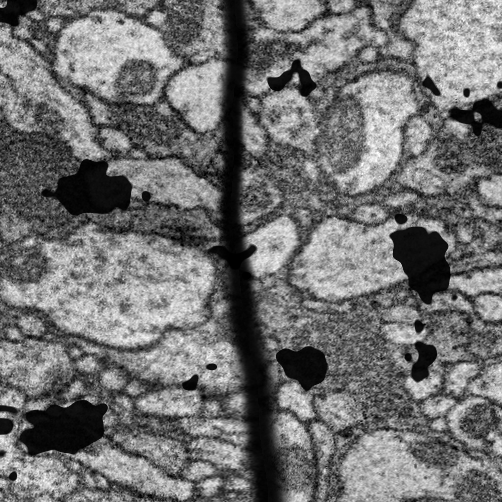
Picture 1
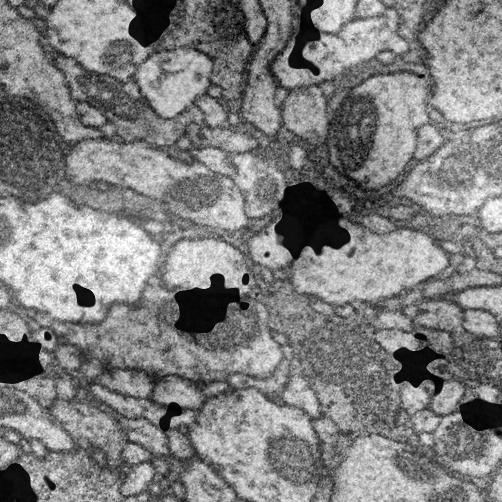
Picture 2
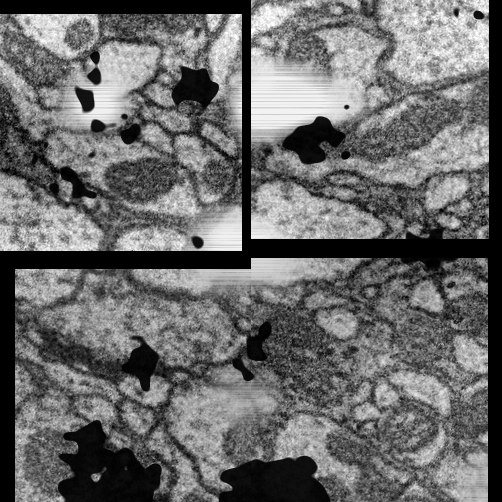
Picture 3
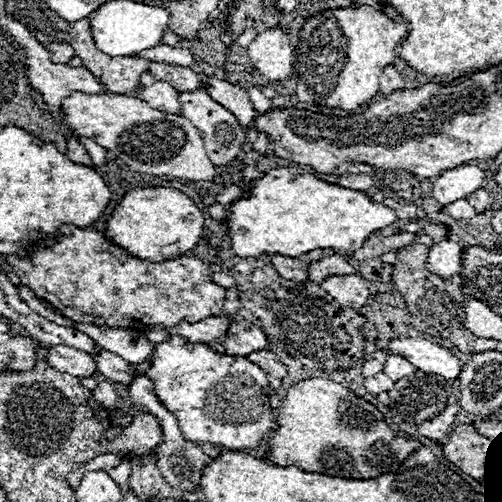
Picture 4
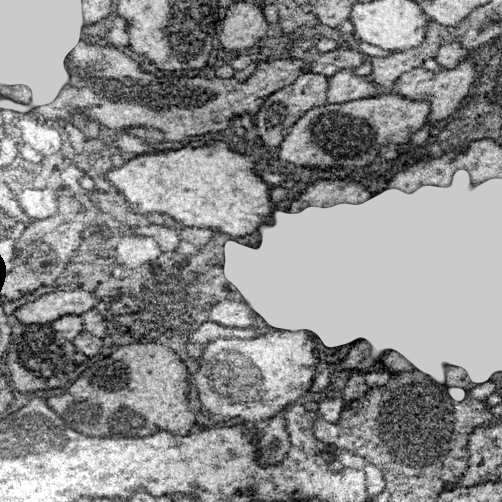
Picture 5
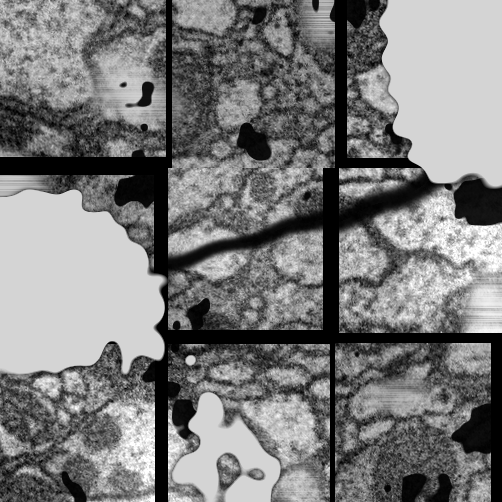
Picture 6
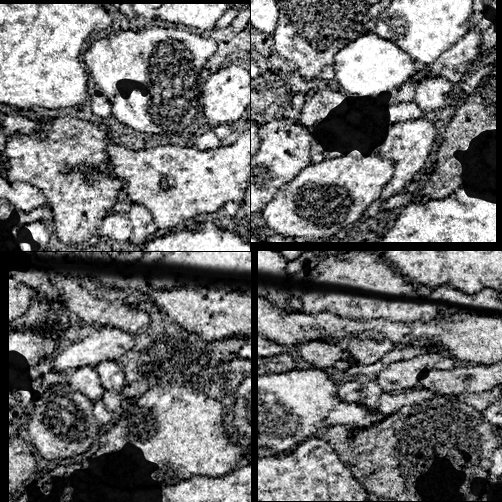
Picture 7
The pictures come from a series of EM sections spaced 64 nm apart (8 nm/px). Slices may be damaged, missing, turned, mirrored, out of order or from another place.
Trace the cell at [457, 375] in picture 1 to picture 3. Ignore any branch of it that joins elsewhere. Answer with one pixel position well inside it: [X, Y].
[385, 395]

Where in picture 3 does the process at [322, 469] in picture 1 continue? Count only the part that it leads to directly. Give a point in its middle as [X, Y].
[267, 405]

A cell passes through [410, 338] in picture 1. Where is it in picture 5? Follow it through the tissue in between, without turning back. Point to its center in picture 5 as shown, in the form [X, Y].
[131, 252]

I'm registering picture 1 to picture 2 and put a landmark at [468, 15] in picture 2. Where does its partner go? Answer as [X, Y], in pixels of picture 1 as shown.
[447, 0]

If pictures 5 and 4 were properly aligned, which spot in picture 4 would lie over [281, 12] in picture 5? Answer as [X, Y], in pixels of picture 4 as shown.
[232, 30]

